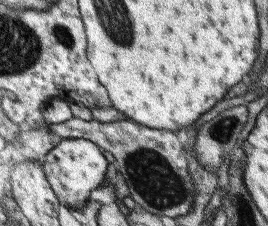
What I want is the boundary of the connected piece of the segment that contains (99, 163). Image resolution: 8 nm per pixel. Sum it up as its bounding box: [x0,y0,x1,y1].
[43,138,111,208]

